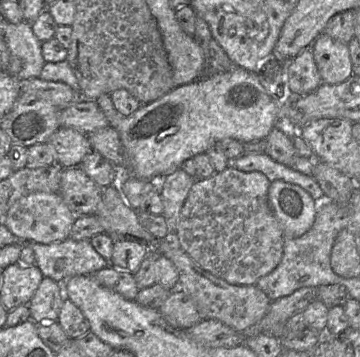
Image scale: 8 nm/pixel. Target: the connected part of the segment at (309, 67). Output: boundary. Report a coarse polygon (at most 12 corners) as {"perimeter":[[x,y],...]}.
{"perimeter":[[311,46],[291,60],[289,88],[310,94],[323,84]]}

